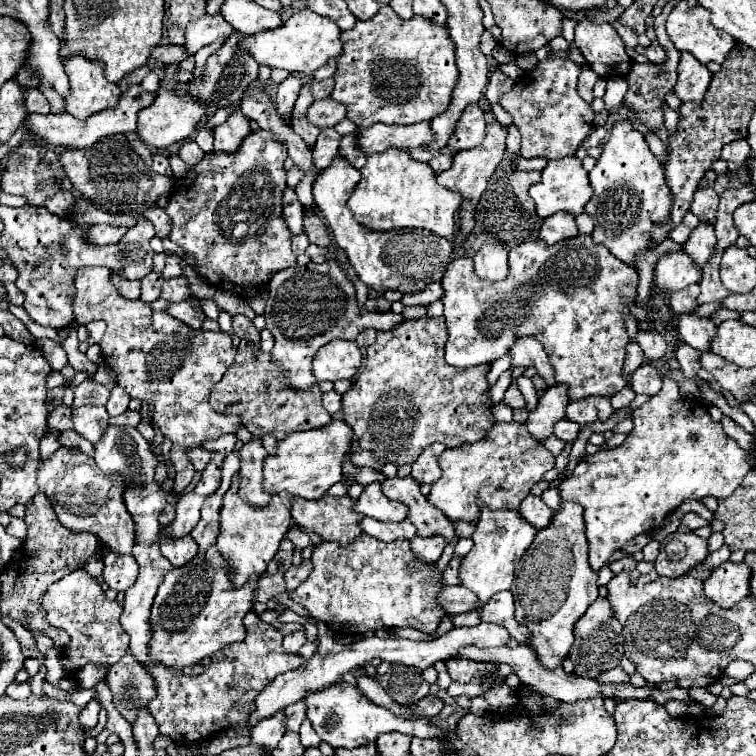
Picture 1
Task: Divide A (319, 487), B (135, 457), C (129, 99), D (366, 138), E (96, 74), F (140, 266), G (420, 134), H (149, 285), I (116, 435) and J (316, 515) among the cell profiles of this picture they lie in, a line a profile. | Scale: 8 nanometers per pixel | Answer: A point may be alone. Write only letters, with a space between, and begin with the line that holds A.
A
B I
C
D G
E
F
H
J

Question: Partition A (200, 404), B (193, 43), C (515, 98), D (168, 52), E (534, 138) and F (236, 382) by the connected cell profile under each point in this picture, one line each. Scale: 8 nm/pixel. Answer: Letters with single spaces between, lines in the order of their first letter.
A
B
C E
D
F

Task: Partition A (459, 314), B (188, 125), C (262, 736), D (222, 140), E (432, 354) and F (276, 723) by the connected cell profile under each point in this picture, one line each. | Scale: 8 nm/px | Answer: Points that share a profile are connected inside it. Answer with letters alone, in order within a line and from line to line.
A
B
C F
D
E

